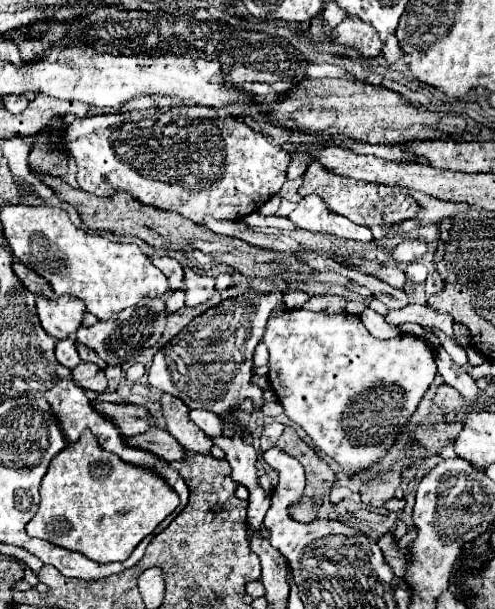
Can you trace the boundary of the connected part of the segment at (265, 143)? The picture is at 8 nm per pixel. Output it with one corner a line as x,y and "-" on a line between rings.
163,107
129,111
115,115
97,115
75,119
65,127
59,149
77,161
77,183
83,191
111,197
113,193
129,193
143,205
163,211
175,211
195,223
203,223
205,215
237,221
257,211
285,183
285,171
291,163
289,153
273,145
269,137
249,129
243,121
221,119
209,107

